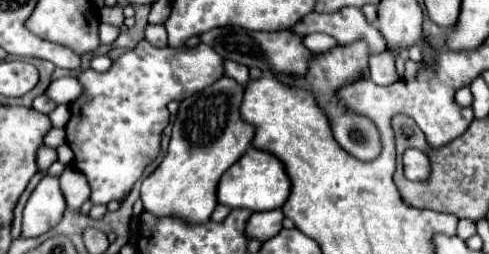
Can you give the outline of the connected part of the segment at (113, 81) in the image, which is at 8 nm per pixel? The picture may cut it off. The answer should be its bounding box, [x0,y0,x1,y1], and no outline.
[66,40,224,202]

